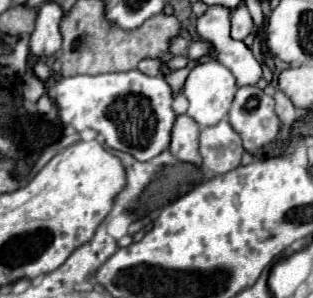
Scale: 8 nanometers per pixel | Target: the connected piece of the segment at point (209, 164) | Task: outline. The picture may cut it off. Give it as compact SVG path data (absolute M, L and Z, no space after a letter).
M223 119L213 127L203 127L199 137L199 153L203 169L213 175L223 175L241 163L243 145L241 137L231 129L229 121Z

